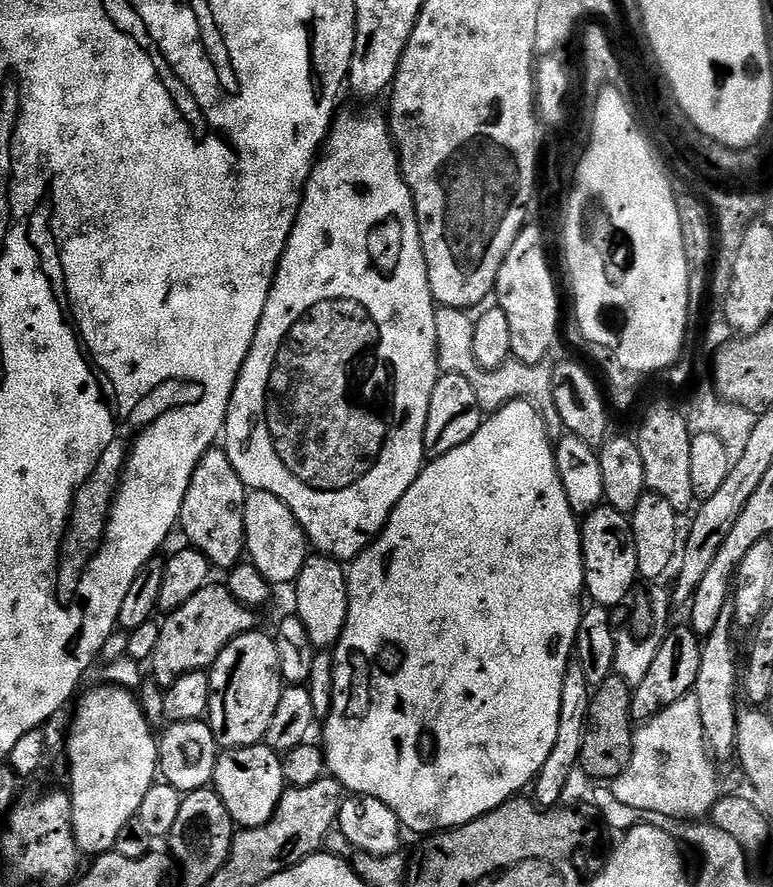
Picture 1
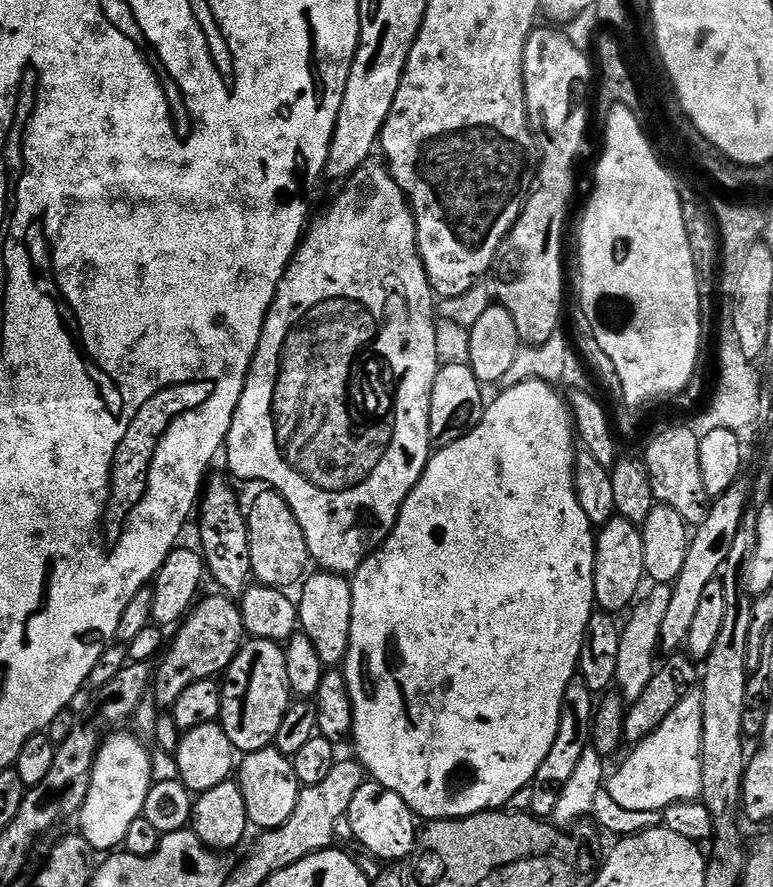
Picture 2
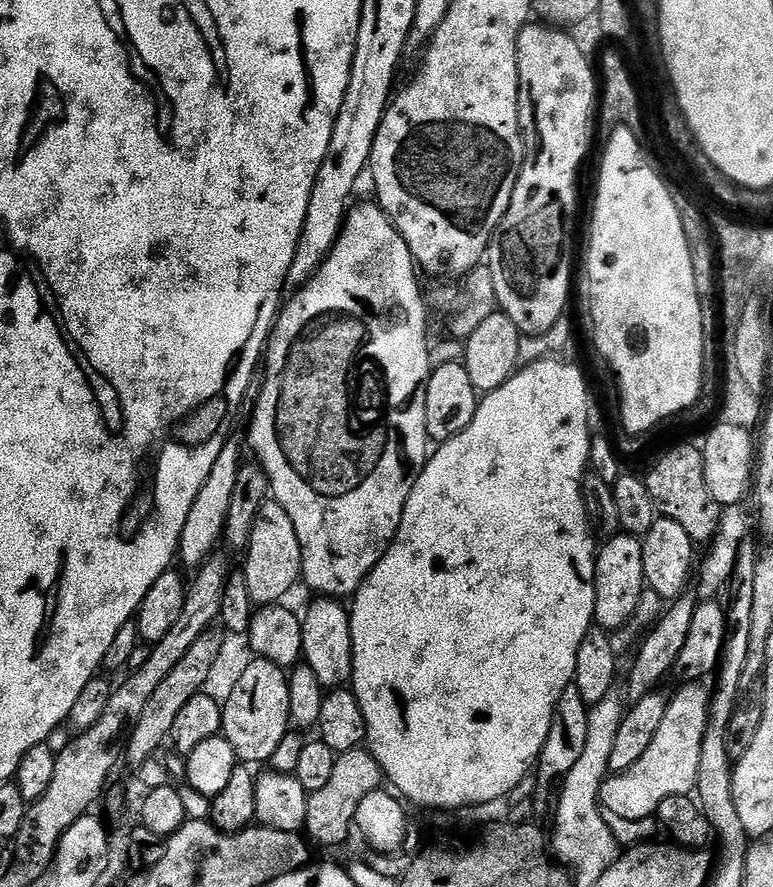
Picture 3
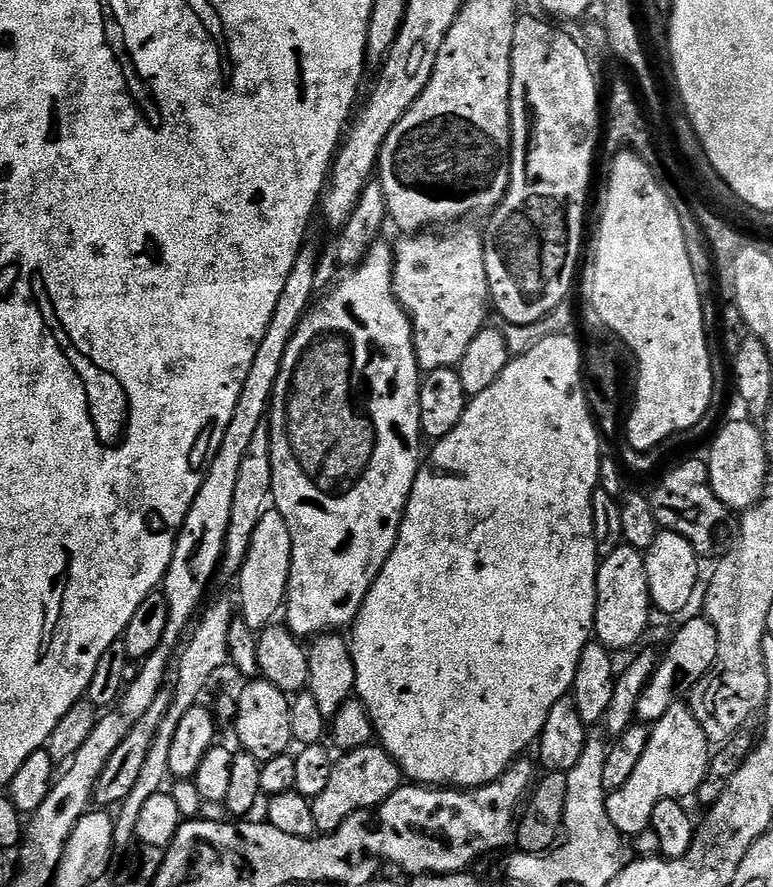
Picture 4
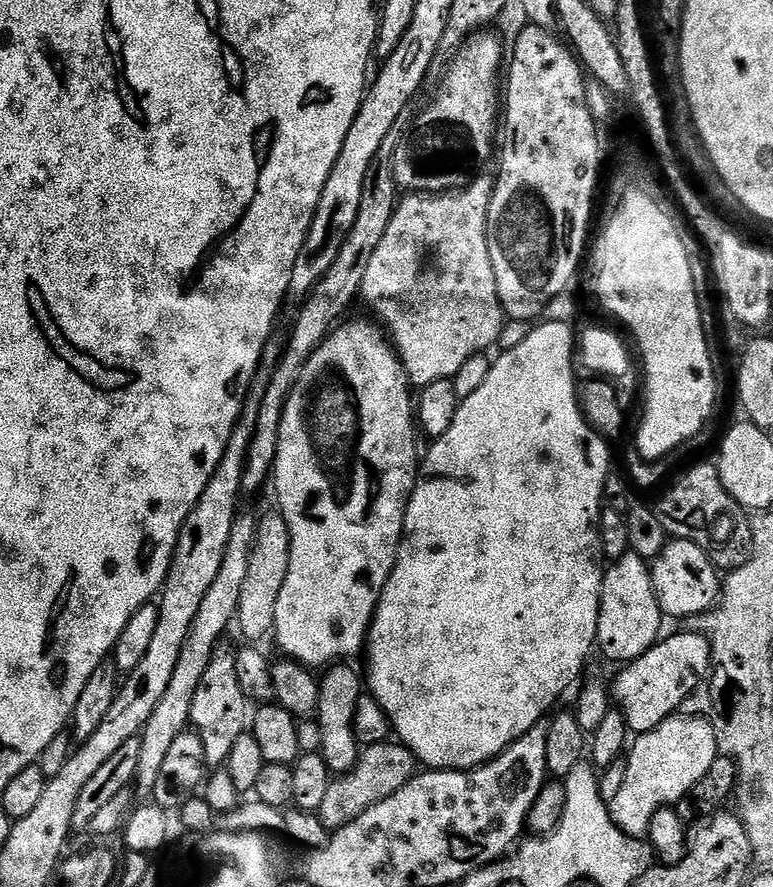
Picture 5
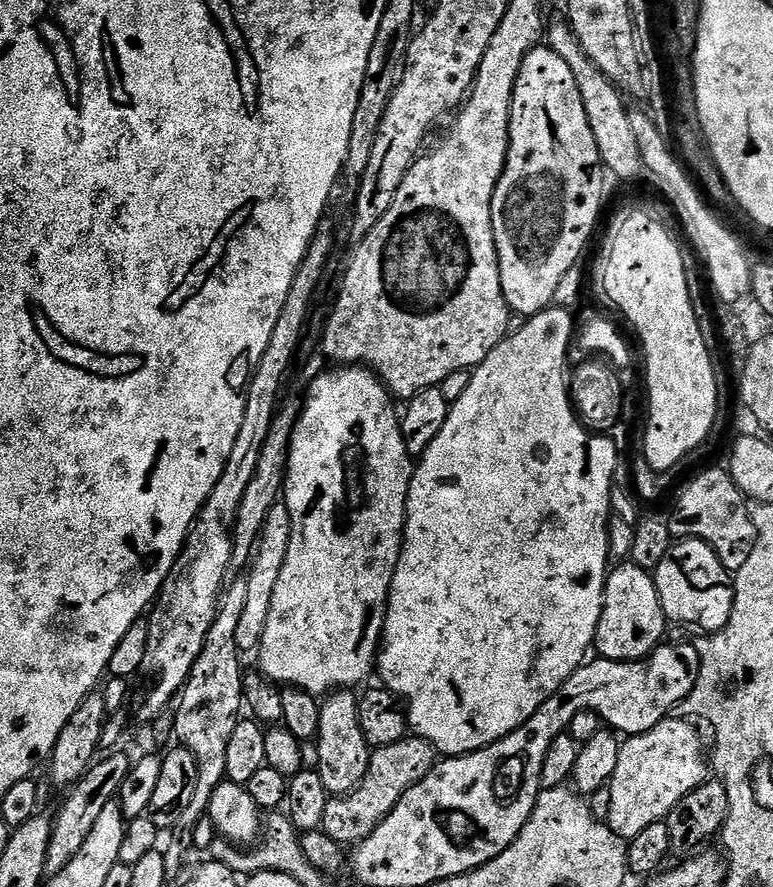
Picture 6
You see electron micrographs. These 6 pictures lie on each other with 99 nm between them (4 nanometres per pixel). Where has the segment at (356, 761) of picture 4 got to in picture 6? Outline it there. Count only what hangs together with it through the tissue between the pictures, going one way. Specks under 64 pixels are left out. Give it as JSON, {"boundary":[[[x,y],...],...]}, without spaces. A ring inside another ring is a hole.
{"boundary":[[[409,734],[403,740],[394,742],[394,746],[382,746],[373,751],[370,758],[370,766],[366,766],[366,778],[353,792],[346,796],[331,797],[326,806],[326,814],[322,817],[320,828],[332,839],[335,844],[341,846],[355,846],[361,844],[398,806],[402,794],[410,790],[438,762],[436,747],[426,742],[421,736]]]}

